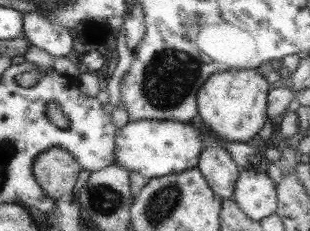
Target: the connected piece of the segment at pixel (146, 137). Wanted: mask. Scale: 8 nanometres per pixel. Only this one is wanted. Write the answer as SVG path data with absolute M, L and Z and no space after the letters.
M173 120L128 121L115 132L113 158L127 172L137 172L145 180L159 178L195 168L201 153L201 139L197 127Z

